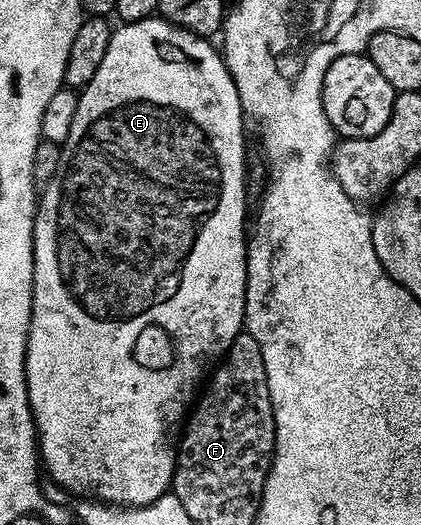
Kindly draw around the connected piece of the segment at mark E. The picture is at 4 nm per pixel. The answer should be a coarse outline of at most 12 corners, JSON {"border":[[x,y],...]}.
{"border":[[112,31],[33,219],[43,470],[170,493],[245,324],[222,51]]}

